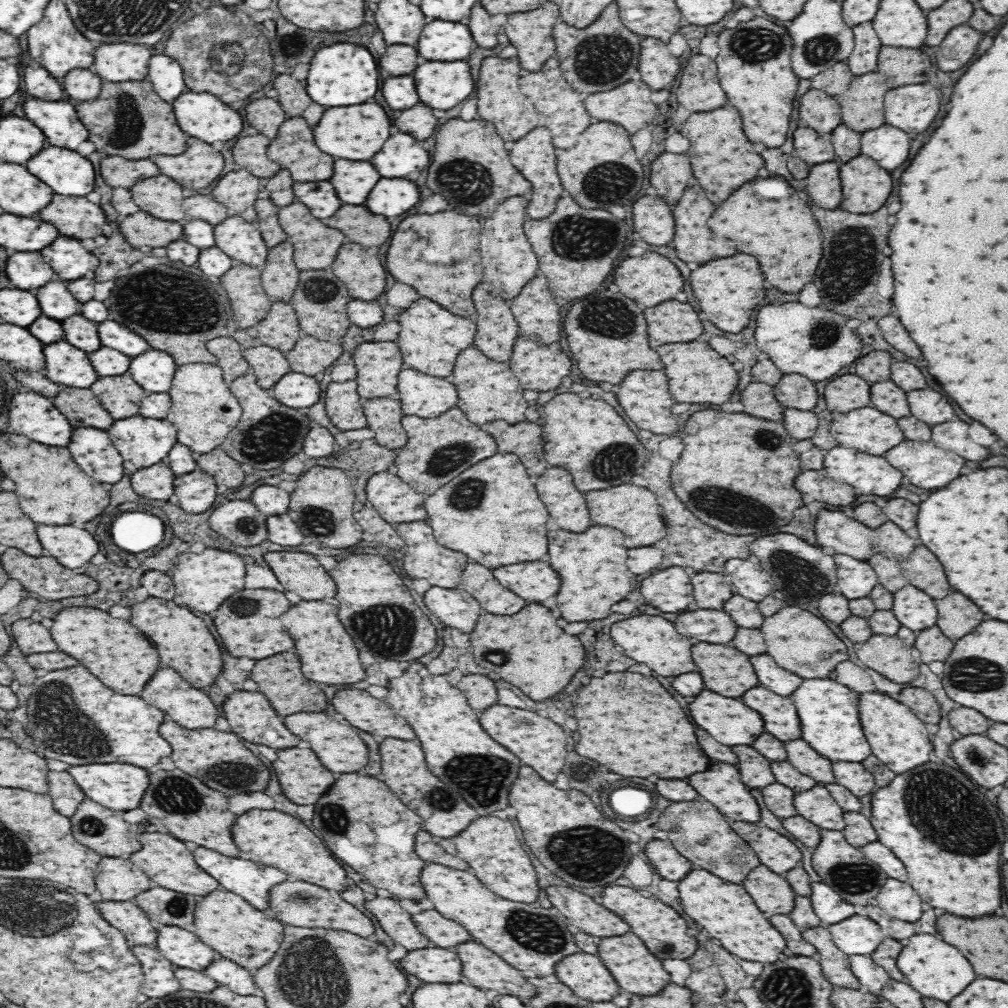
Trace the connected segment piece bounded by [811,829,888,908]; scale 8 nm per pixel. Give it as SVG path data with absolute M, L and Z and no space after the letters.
M821 829L820 842L814 849L811 863L820 876L820 881L829 885L842 897L842 900L857 905L859 908L868 905L868 900L875 898L888 877L878 865L862 854L861 849L848 843L843 831L834 829Z

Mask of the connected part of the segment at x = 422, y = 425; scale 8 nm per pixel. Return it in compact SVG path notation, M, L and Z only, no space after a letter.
M450 408L442 412L442 416L434 418L403 415L401 425L406 431L407 443L397 450L393 462L397 468L396 475L421 495L434 494L467 468L498 452L494 437L468 422L466 414L458 408Z

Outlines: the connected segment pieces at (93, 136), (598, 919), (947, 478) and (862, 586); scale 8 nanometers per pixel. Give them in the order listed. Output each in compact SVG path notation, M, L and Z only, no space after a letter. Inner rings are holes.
M124 80L124 82L103 81L98 96L94 100L78 100L74 102L76 115L86 132L90 132L88 140L96 144L98 152L106 152L108 156L124 156L128 160L142 160L150 158L156 154L182 154L186 150L186 140L188 136L178 128L178 122L174 118L173 106L159 97L153 89L150 81L144 80Z
M564 883L548 886L545 891L560 912L568 916L569 922L590 936L622 936L630 930L630 926L620 916L594 902L592 897L571 889Z
M904 439L898 446L894 446L884 454L885 459L894 468L898 468L908 480L910 484L918 486L918 488L942 488L948 482L952 482L954 478L960 476L960 468L964 466L964 458L948 452L943 448L938 448L932 439L929 441L917 441Z
M838 553L833 559L837 568L837 587L840 586L837 591L848 600L868 597L872 588L879 584L876 571L867 561Z

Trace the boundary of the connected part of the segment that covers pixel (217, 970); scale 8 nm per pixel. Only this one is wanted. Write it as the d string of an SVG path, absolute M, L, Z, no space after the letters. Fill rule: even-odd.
M217 955L203 972L239 995L248 996L256 992L257 986L251 972L225 956Z

